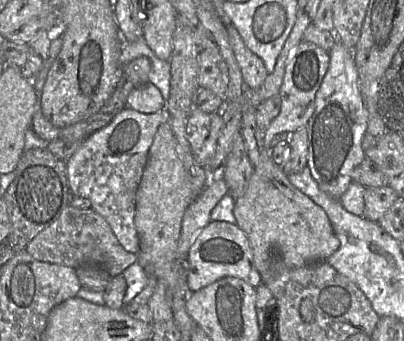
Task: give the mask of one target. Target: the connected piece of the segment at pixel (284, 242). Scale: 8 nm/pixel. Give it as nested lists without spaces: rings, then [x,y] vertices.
[[[269,153],[266,161],[254,167],[246,192],[235,200],[233,213],[237,226],[243,230],[249,240],[254,263],[259,272],[262,271],[262,260],[266,260],[269,251],[273,248],[279,251],[287,267],[299,268],[311,263],[327,261],[340,246],[340,240],[326,212],[289,181],[281,166],[274,163],[272,153]]]

